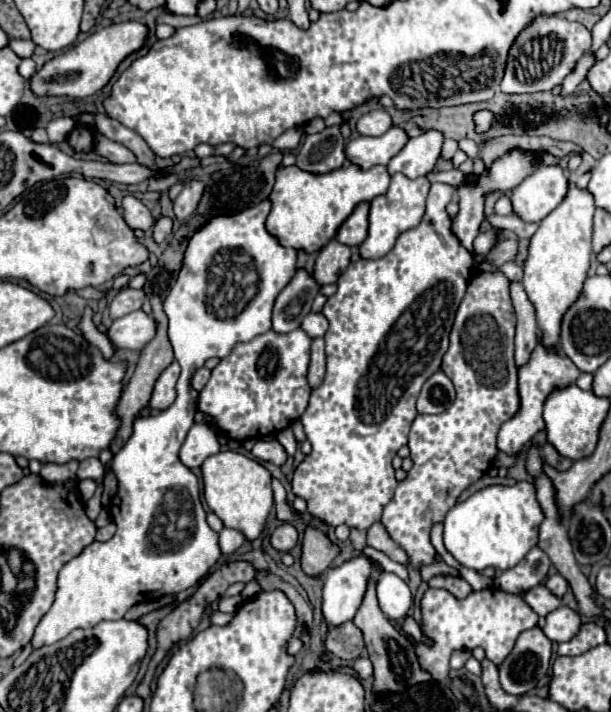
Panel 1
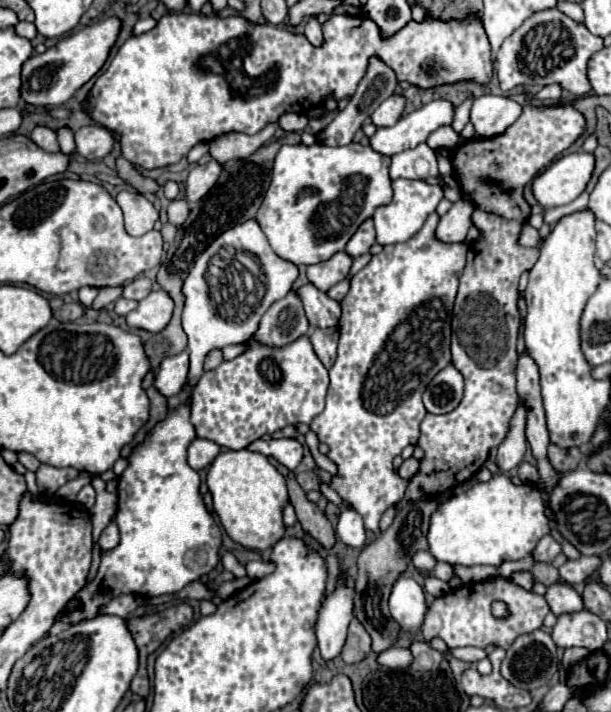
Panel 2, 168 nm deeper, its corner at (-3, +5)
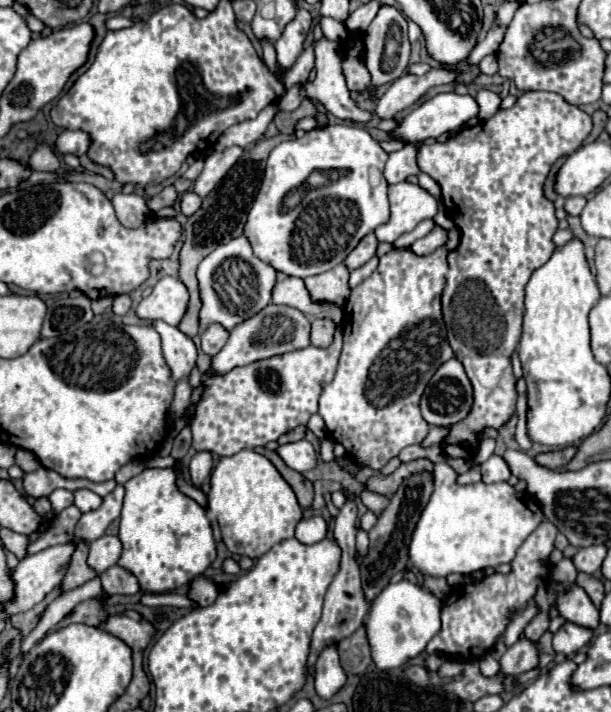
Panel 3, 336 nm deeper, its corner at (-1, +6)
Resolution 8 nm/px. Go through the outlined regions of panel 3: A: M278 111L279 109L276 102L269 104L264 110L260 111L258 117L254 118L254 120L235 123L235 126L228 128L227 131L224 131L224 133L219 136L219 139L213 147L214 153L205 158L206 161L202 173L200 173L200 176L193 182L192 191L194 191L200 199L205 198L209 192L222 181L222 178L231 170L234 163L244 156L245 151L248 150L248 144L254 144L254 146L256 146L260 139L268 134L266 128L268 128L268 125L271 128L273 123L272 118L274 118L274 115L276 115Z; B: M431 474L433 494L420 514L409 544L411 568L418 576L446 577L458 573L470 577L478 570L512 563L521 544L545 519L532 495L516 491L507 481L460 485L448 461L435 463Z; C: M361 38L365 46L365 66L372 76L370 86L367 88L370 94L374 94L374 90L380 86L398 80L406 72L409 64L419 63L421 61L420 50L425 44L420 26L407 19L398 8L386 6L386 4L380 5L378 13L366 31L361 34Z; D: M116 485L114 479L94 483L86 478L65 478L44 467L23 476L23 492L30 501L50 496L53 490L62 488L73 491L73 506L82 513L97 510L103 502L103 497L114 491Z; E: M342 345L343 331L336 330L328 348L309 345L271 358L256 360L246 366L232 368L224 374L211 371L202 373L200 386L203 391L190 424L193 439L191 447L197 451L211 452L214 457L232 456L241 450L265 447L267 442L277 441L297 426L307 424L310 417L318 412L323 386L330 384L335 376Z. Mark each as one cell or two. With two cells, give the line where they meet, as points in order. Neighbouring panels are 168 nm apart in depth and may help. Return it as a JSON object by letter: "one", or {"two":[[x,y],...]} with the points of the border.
{"A":{"two":[[214,150],[219,151],[229,145],[237,145],[244,151]]},"B":"one","C":{"two":[[409,20],[407,22],[407,36],[410,42],[409,63]]},"D":{"two":[[73,491],[79,488],[91,489],[102,497]]},"E":"one"}

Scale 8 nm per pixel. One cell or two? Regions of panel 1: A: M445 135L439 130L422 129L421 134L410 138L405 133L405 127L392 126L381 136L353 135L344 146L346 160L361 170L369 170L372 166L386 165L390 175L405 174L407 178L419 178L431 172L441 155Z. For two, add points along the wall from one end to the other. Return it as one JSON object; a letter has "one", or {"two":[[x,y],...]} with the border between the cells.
{"A":{"two":[[410,139],[398,152],[385,164]]}}

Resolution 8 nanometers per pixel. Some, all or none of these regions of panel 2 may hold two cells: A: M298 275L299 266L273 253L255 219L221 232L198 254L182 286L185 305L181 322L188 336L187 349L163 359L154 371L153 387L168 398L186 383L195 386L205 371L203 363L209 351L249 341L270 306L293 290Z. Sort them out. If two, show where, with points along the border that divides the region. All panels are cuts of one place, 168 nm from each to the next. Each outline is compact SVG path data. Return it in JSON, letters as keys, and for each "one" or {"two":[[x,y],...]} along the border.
{"A":{"two":[[187,349],[189,360],[188,382]]}}

